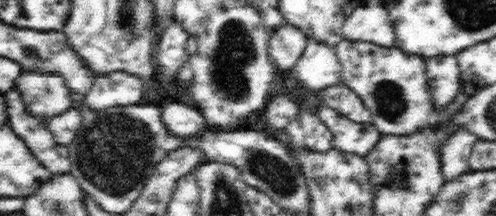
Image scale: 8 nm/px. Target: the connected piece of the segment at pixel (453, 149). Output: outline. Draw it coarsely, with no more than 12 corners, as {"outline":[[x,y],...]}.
{"outline":[[461,132],[440,147],[446,181],[470,170],[478,140]]}

